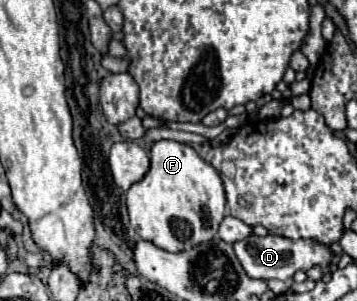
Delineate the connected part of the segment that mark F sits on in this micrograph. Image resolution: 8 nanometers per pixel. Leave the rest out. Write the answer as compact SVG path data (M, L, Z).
M160 139L150 147L148 173L126 191L126 207L130 215L130 225L134 225L140 237L154 241L154 245L158 245L160 249L178 253L182 249L192 249L202 241L210 241L216 235L218 225L226 215L226 197L218 171L212 165L208 165L190 145L170 139Z

